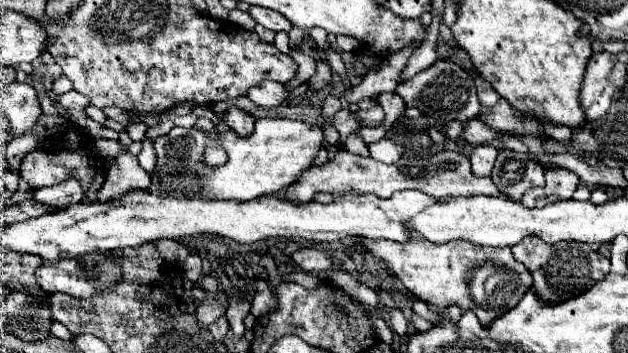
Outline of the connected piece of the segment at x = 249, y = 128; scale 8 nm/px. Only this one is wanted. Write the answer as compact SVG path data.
M229 108L229 112L225 114L225 124L229 126L229 130L233 130L237 136L245 138L253 132L253 124L255 124L255 118L245 114L243 110L239 108Z

